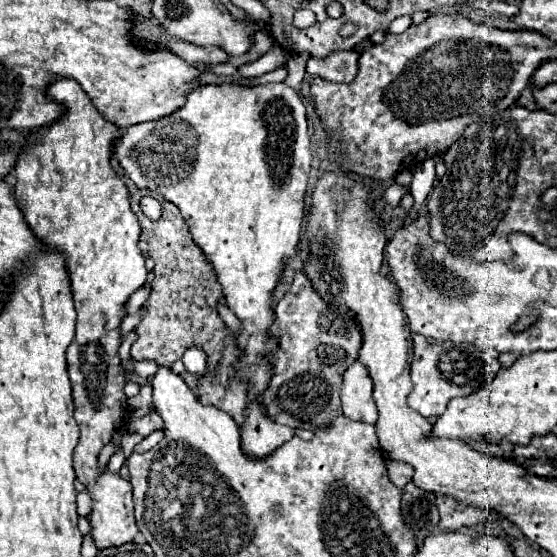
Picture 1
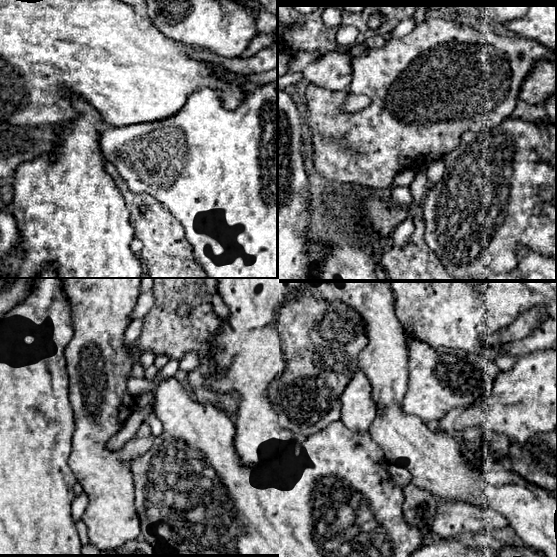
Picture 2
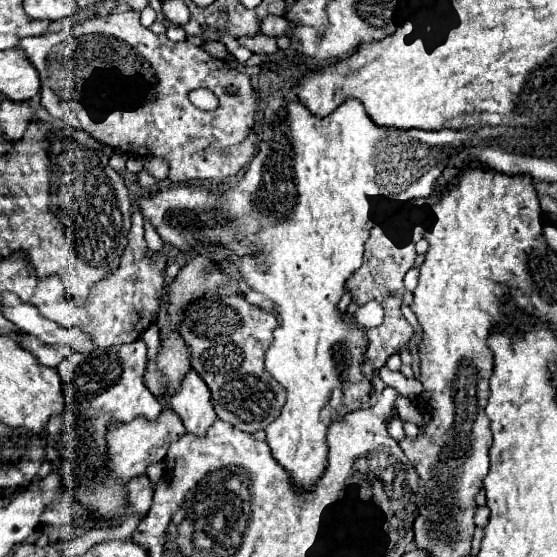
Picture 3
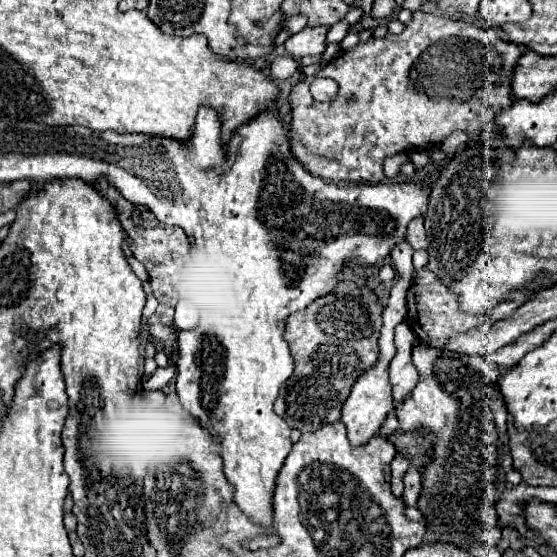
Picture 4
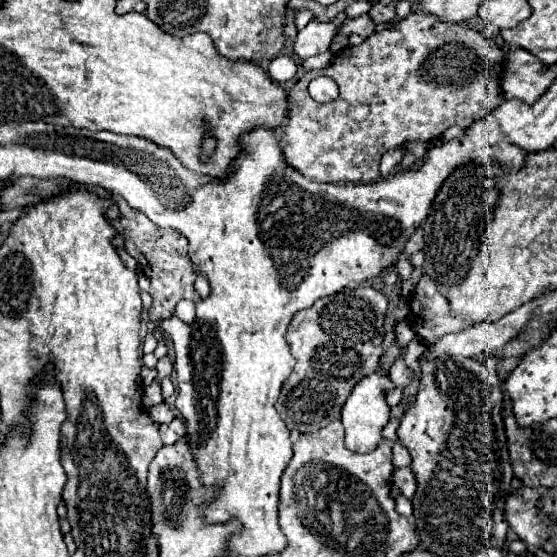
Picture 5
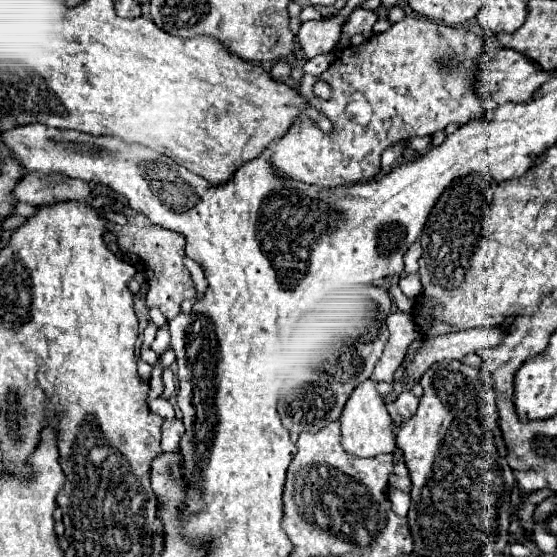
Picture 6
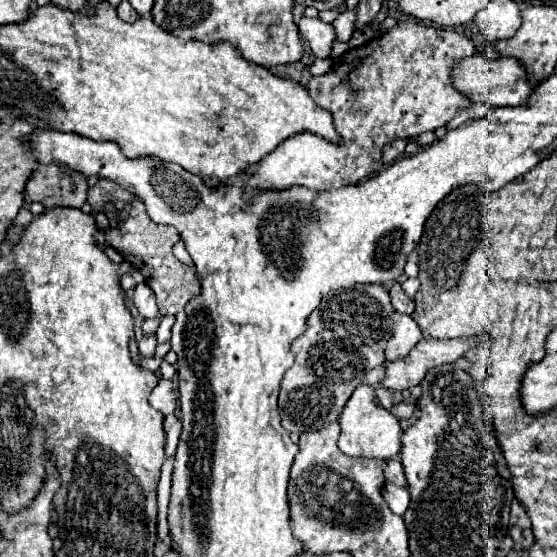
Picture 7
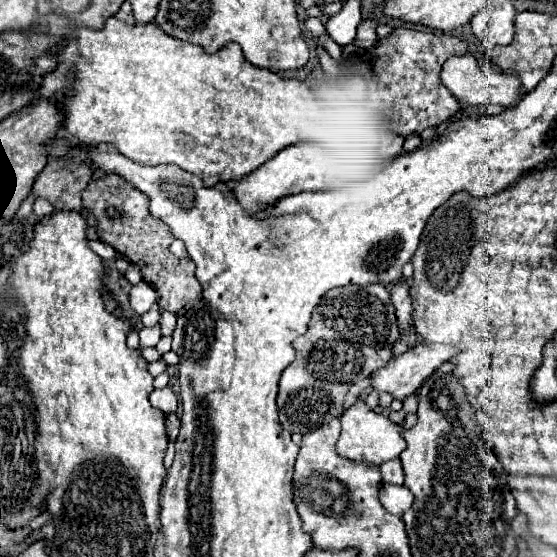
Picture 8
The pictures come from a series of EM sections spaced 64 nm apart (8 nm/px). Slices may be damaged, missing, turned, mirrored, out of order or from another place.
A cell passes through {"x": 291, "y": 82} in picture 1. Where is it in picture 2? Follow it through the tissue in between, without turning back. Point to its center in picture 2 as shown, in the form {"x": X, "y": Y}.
{"x": 299, "y": 63}

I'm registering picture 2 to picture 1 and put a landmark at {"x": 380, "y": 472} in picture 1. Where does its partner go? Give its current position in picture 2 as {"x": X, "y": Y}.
{"x": 379, "y": 476}

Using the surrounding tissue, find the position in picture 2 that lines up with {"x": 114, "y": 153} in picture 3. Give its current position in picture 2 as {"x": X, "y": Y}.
{"x": 440, "y": 159}

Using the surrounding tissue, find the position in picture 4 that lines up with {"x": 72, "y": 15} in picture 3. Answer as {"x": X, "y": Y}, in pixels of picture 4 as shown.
{"x": 484, "y": 15}

